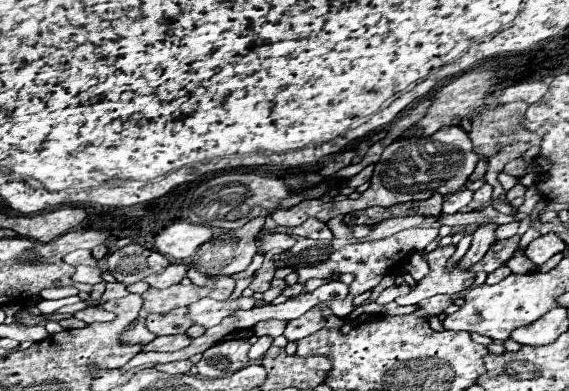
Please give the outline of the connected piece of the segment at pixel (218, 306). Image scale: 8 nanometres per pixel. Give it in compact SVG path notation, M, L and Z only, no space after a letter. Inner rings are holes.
M201 298L189 306L189 320L193 320L193 324L199 324L203 328L211 328L229 314L233 314L235 310L249 310L253 306L255 306L255 298L239 298L225 302Z

